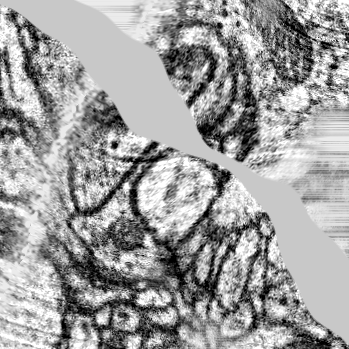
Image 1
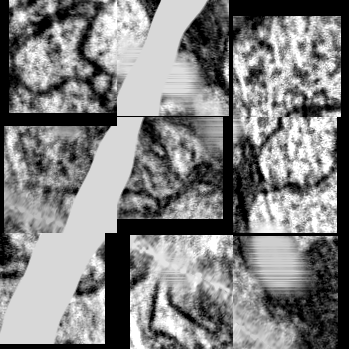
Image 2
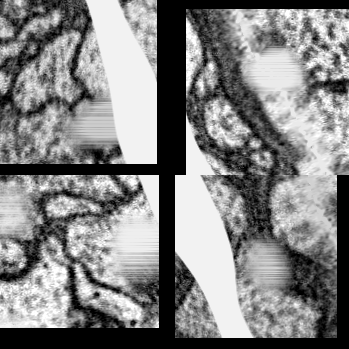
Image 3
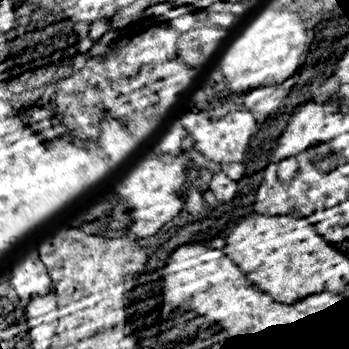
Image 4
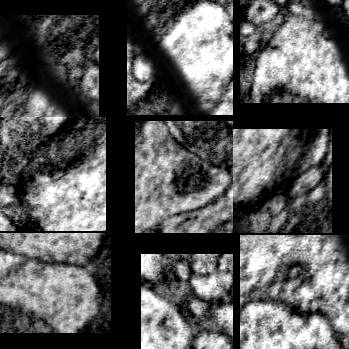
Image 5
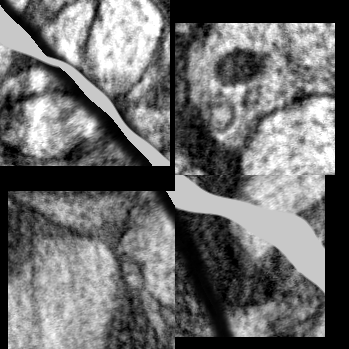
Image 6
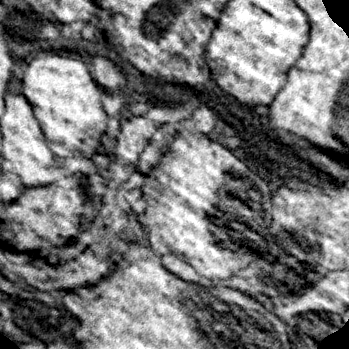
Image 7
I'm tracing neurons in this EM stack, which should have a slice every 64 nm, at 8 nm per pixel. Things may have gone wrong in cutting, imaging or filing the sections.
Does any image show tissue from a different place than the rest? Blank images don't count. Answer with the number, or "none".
1

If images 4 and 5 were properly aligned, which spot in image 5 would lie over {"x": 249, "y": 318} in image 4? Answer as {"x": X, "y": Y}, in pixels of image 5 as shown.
{"x": 12, "y": 284}

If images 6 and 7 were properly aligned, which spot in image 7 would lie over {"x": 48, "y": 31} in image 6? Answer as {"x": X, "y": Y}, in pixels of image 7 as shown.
{"x": 6, "y": 149}

